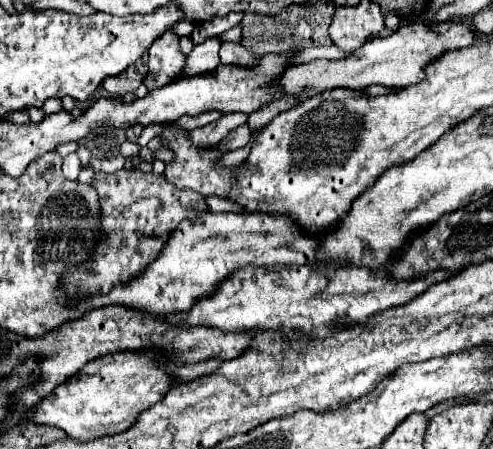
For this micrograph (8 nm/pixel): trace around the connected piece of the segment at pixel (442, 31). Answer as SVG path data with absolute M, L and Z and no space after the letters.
M462 20L438 22L432 28L422 22L412 22L410 26L402 26L398 32L394 32L388 38L374 38L364 42L364 46L360 46L344 60L316 60L310 64L292 66L278 80L278 84L286 88L288 96L296 96L300 100L308 100L318 92L340 88L340 86L352 90L362 90L372 84L382 84L388 88L406 88L408 84L416 84L424 80L424 68L428 64L436 62L446 52L472 46L474 38L476 38L476 30Z

